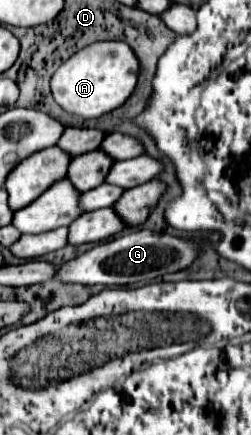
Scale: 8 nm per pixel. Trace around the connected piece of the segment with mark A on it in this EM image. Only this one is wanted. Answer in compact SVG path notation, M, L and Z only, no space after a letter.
M101 41L71 55L51 77L51 93L59 107L83 119L97 119L121 107L137 85L139 61L121 41Z

